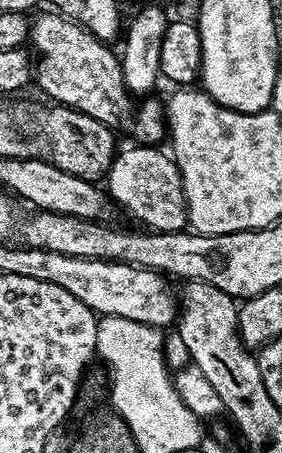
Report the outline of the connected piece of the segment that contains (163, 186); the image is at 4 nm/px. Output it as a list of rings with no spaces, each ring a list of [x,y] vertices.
[[[133,146],[115,155],[110,170],[104,177],[109,197],[130,216],[139,220],[139,225],[155,232],[180,232],[187,227],[186,199],[182,175],[173,155],[166,156],[158,146]]]

